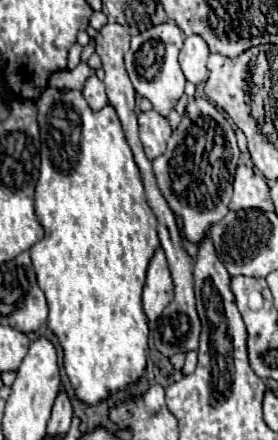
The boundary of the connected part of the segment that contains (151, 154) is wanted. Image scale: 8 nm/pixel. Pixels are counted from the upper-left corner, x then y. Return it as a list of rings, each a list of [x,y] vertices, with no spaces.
[[[157,111],[139,113],[139,137],[145,147],[147,159],[155,159],[165,153],[167,141],[171,137],[171,127],[167,119],[161,119]]]

